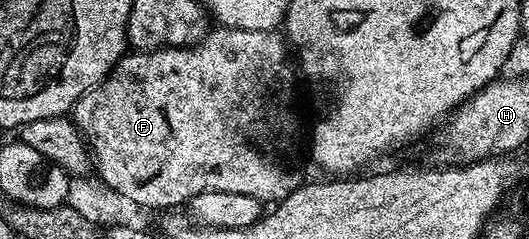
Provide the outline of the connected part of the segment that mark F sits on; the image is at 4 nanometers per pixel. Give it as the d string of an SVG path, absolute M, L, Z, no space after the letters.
M229 26L212 28L192 46L165 46L163 50L125 53L100 85L86 91L79 98L70 111L70 117L90 147L99 181L149 211L164 212L169 208L183 207L194 194L202 192L242 192L242 196L254 196L259 202L275 204L293 194L302 184L300 166L296 163L295 152L292 151L296 146L296 133L300 130L300 118L296 115L296 78L298 82L298 70L283 33L276 30L250 32L246 28Z

